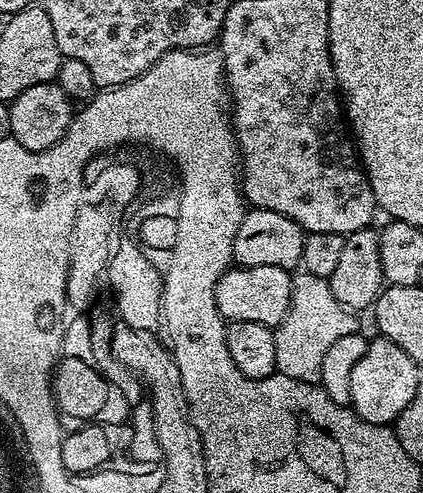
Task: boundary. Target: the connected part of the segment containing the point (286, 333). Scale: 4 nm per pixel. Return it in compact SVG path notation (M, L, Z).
M297 272L292 278L290 307L282 323L274 329L276 372L302 383L319 385L322 379L322 359L326 356L326 350L338 339L358 332L361 326L356 317L359 316L353 310L342 307L342 303L334 299L328 278Z

